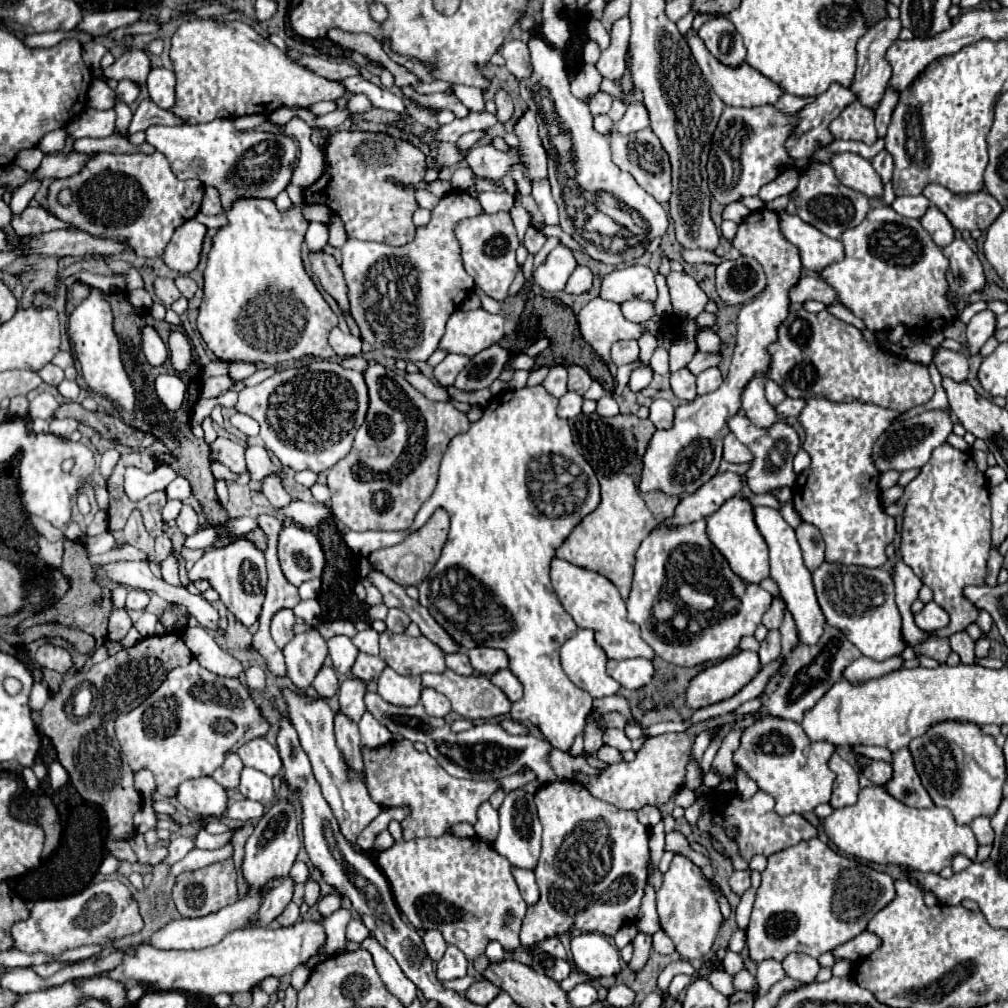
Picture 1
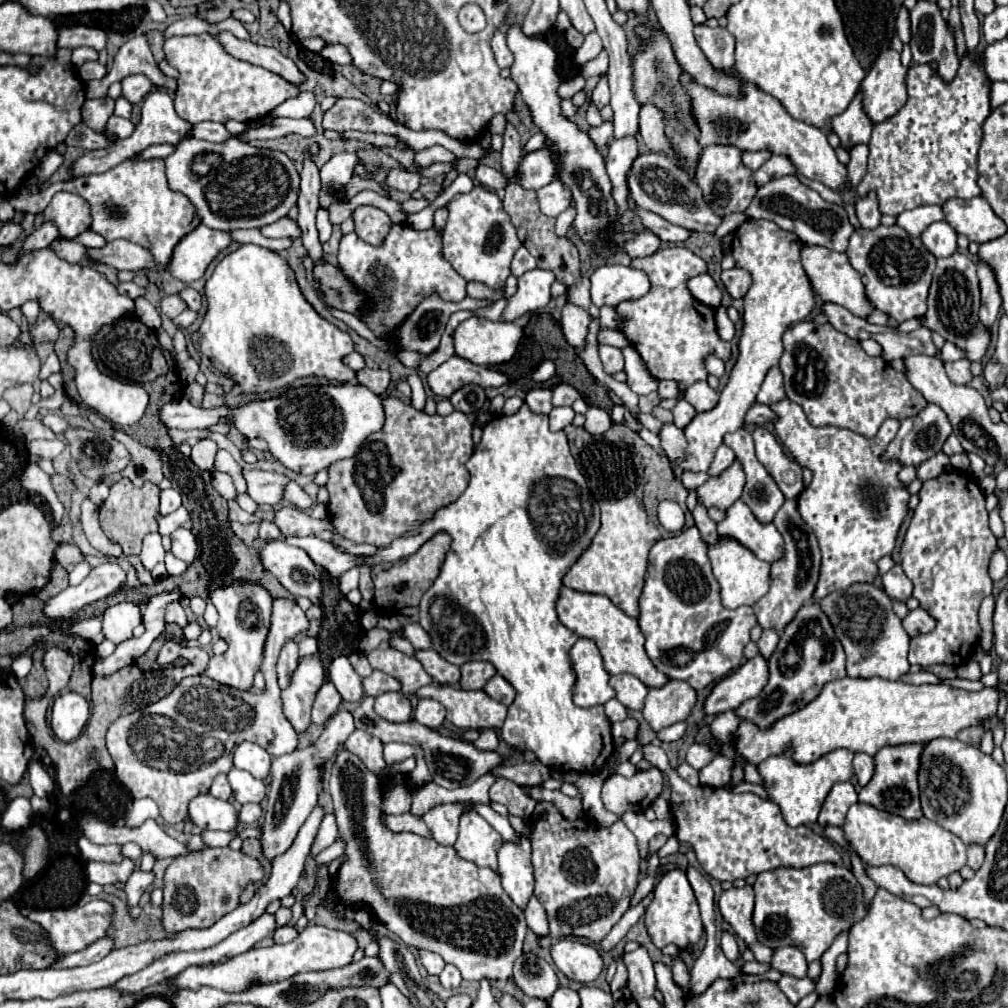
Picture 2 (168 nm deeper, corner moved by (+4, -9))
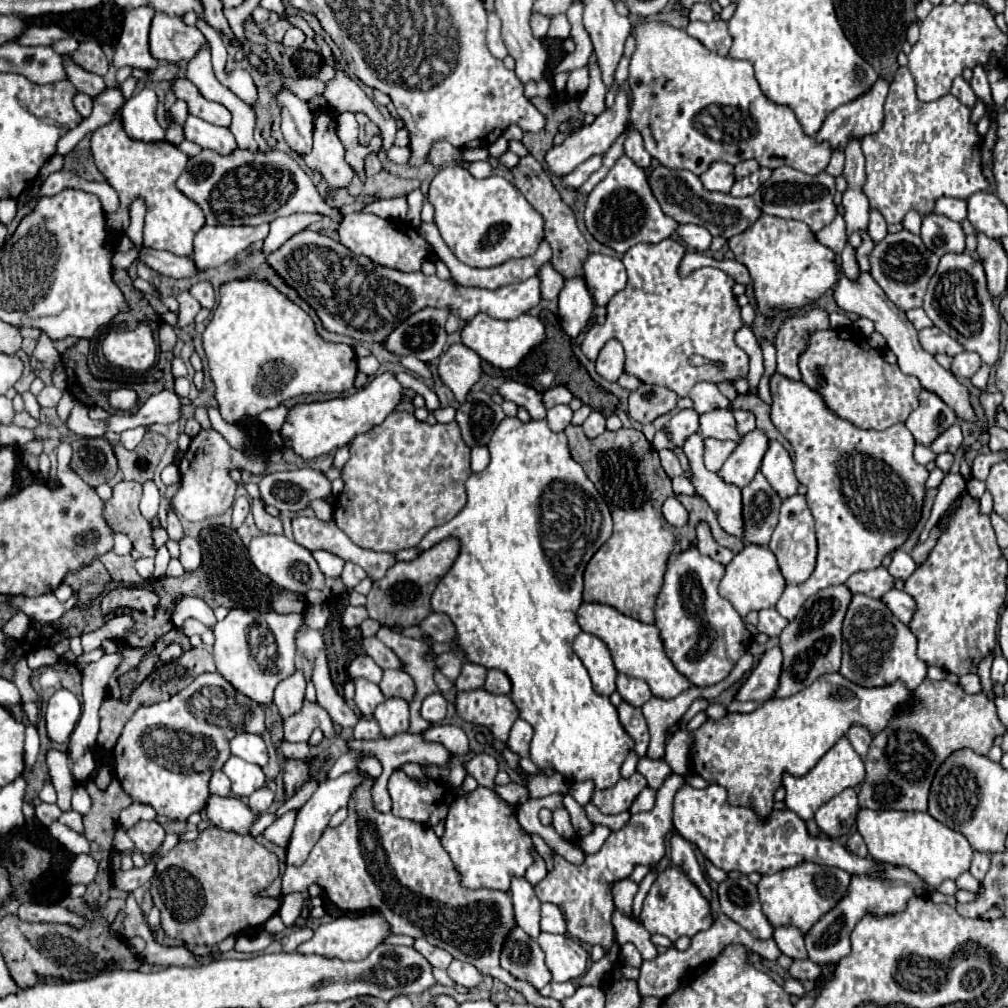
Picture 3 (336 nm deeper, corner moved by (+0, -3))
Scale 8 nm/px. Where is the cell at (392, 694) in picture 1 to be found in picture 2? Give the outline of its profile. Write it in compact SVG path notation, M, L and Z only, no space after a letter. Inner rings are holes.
M389 691L389 693L383 693L383 695L375 697L375 711L387 721L401 723L401 721L411 719L413 707L411 707L411 701L407 699L405 693Z

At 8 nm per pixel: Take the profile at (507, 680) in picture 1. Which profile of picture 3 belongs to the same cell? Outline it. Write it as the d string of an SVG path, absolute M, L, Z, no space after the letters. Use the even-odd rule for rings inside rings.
M489 669L487 671L487 679L485 679L483 687L485 687L485 691L497 693L497 695L509 695L511 693L509 677L499 669Z

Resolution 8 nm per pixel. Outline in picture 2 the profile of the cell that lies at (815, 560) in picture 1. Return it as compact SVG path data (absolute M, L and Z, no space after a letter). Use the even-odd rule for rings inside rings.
M787 499L781 505L773 523L785 539L785 551L783 551L783 559L771 565L771 589L767 591L767 595L763 599L759 599L753 605L753 611L755 611L757 621L763 629L771 627L771 629L777 629L779 633L783 633L787 623L791 623L791 619L797 615L799 607L803 607L805 603L809 603L813 599L815 583L819 581L821 551L819 551L819 543L815 539L815 533L801 519L795 499Z

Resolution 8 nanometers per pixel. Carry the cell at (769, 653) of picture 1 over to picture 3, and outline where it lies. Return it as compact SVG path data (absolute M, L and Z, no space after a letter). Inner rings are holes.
M763 609L759 611L759 621L757 621L757 629L769 637L777 637L785 627L787 627L787 619L783 619L777 609Z

